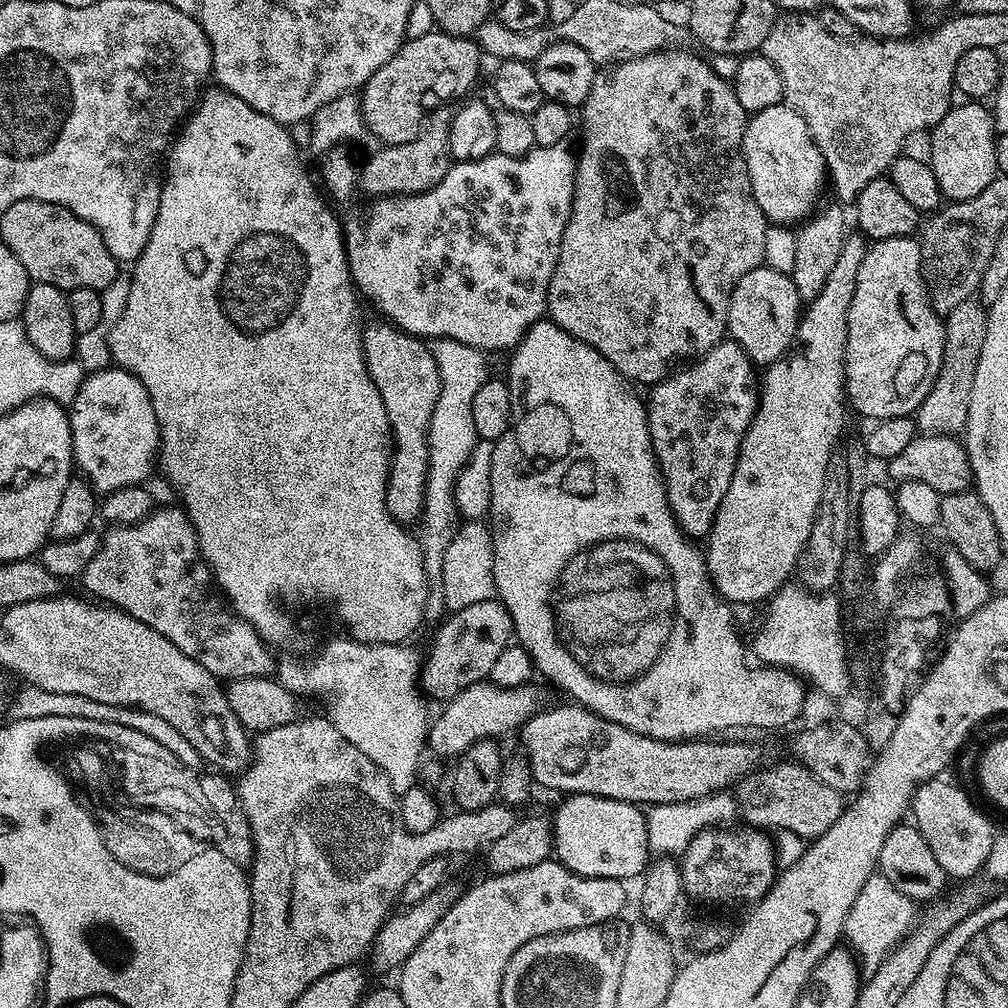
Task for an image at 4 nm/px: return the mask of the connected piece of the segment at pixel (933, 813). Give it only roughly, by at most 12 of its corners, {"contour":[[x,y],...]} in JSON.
{"contour":[[927,780],[910,816],[950,878],[987,865],[992,824],[958,785]]}

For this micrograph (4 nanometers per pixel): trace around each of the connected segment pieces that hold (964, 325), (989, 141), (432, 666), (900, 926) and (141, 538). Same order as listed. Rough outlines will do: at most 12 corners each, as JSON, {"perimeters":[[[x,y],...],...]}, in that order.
{"perimeters":[[[975,299],[944,321],[938,378],[914,414],[927,435],[967,427],[987,311]],[[962,102],[931,129],[945,201],[996,179],[996,122]],[[499,599],[439,621],[422,688],[447,702],[488,680],[513,639]],[[874,874],[844,923],[865,973],[918,919],[917,901]],[[183,507],[103,533],[87,595],[221,682],[278,663]]]}

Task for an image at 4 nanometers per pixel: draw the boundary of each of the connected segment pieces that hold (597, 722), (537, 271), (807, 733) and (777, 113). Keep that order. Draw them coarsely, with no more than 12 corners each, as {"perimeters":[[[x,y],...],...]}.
{"perimeters":[[[578,703],[518,733],[533,781],[637,806],[725,791],[756,744],[655,740]],[[577,153],[456,162],[343,225],[357,293],[493,354],[545,315]],[[844,720],[800,731],[797,763],[836,792],[859,791],[872,761]],[[781,102],[748,117],[754,202],[776,226],[817,209],[826,169]]]}

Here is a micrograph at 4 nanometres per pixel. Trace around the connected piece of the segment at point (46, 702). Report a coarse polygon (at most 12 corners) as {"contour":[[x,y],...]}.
{"contour":[[26,686],[12,720],[94,718],[119,722],[166,746],[185,768],[198,750],[158,714]]}

